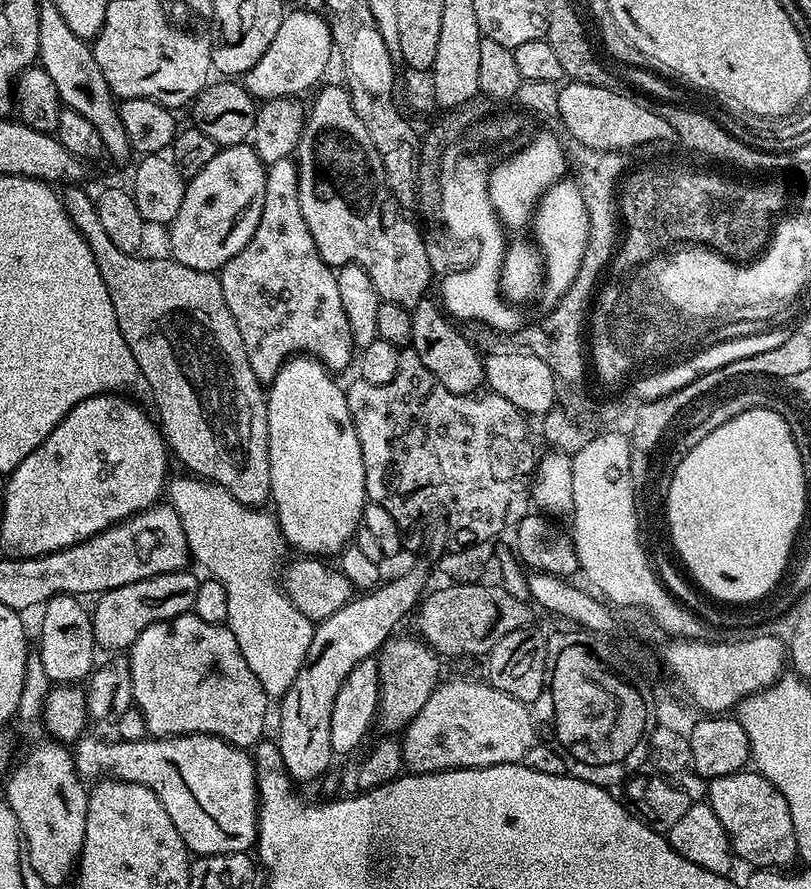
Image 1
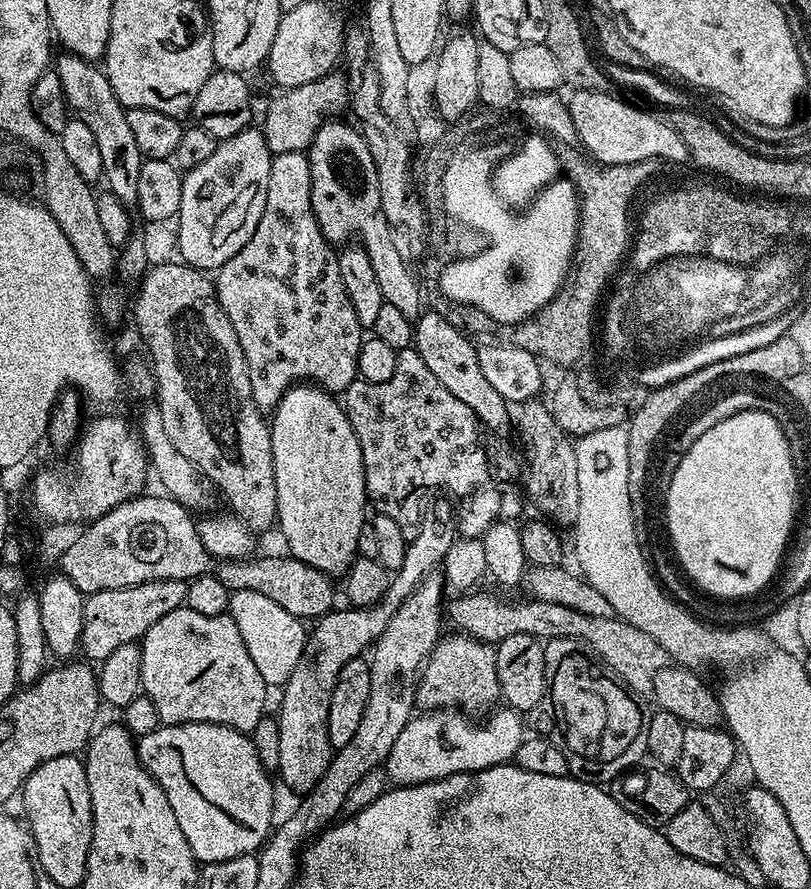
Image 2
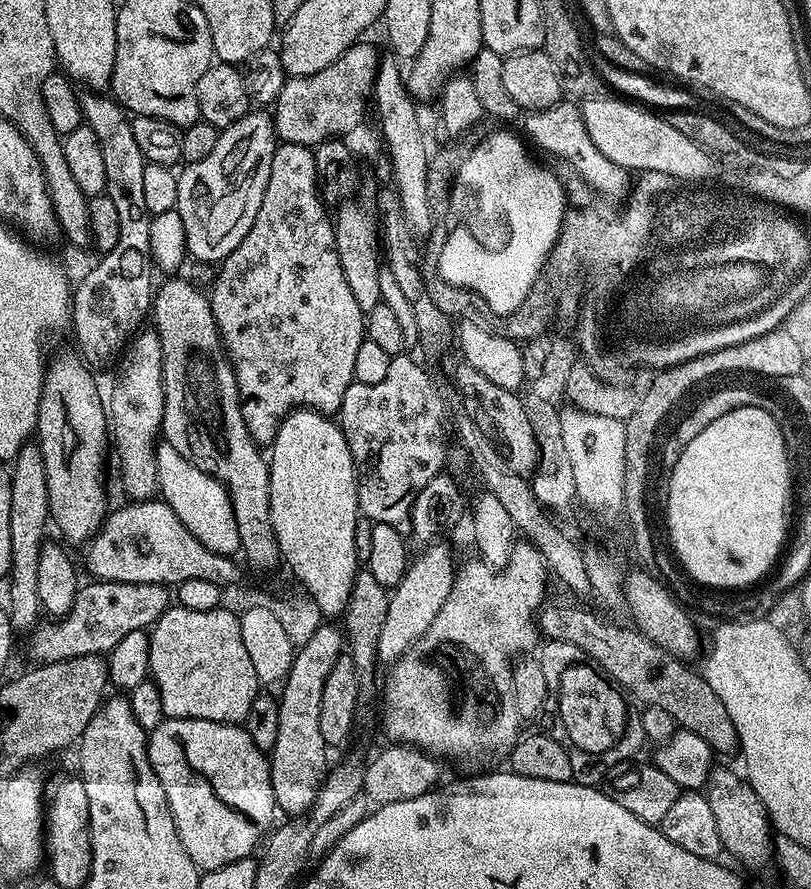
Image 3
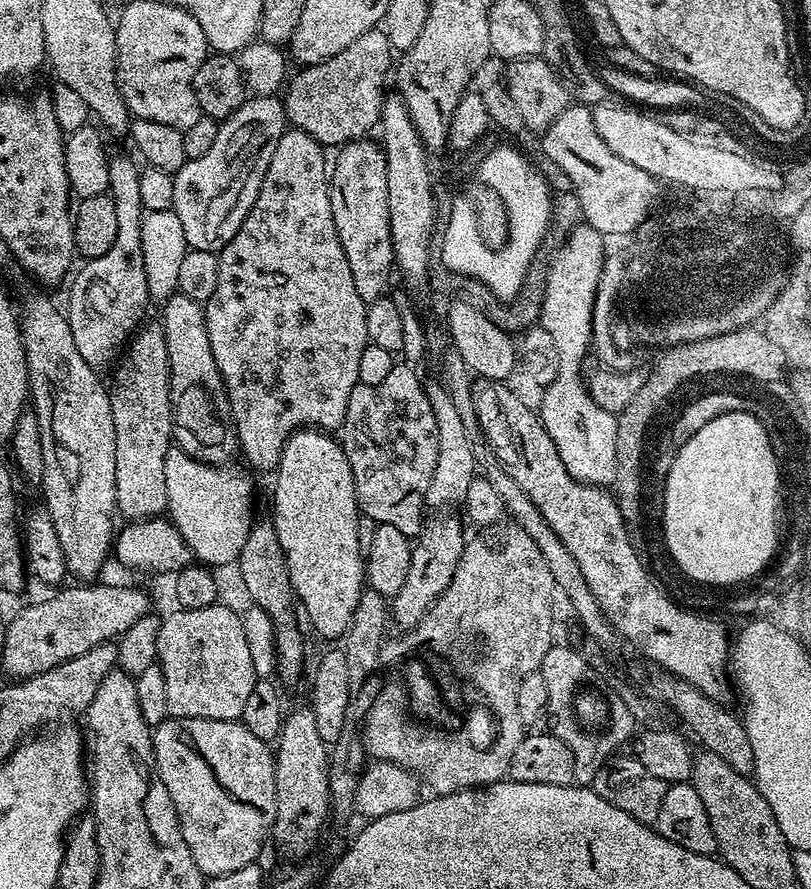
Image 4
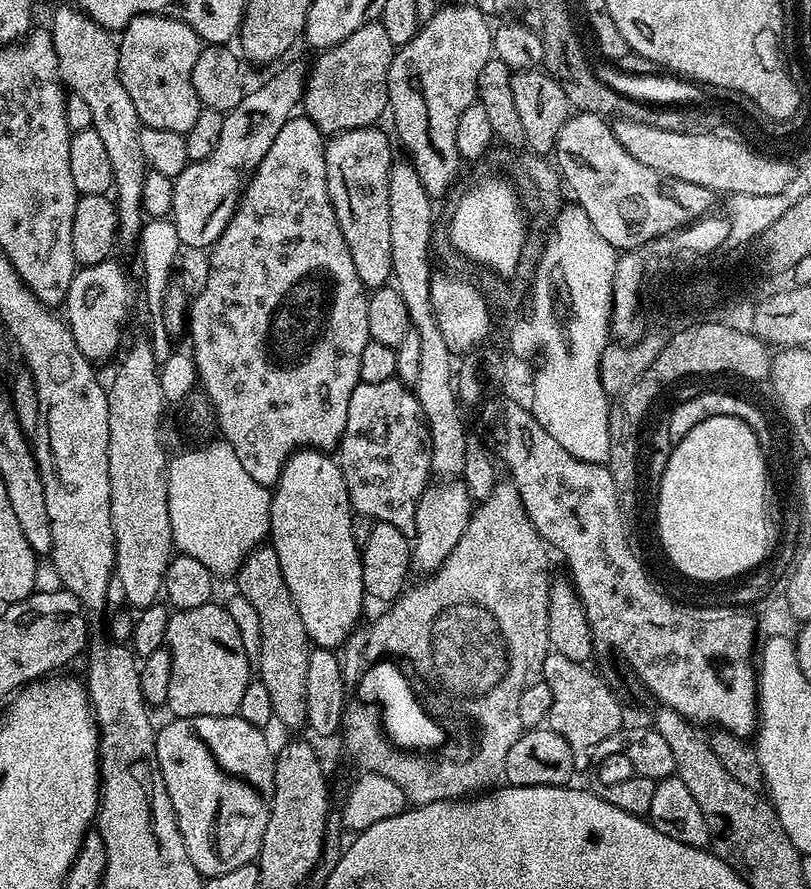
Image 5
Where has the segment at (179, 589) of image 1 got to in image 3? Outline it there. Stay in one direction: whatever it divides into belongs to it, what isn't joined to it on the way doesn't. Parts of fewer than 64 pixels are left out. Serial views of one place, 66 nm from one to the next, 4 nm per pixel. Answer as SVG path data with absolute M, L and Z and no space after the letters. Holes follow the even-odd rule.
M99 580L90 582L77 591L72 608L63 618L57 619L52 624L37 623L32 629L28 640L28 652L33 656L34 661L40 664L56 663L59 660L78 658L79 655L104 656L126 638L126 634L131 634L134 630L148 630L155 624L156 619L170 607L170 592L163 584L147 584L146 582L122 582Z

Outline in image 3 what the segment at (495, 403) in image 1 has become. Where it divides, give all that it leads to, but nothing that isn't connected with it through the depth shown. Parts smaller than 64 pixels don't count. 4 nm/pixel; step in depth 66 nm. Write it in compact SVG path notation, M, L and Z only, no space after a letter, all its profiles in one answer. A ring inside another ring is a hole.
M409 354L393 356L390 371L382 382L353 383L342 398L338 423L350 446L356 463L356 493L360 503L358 512L373 524L389 524L399 532L407 533L412 527L412 504L420 488L430 478L441 475L444 468L444 396L436 384L424 373L424 368Z

